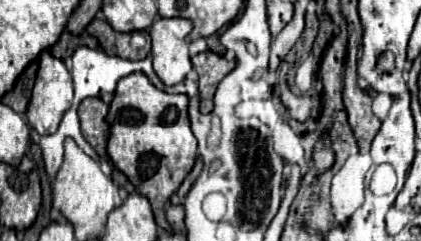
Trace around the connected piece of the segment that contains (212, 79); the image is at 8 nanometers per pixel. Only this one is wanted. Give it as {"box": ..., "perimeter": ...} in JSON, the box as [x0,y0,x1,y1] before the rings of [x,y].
{"box":[191,50,235,114],"perimeter":[[[211,50],[191,58],[193,68],[199,74],[199,94],[201,94],[201,112],[209,114],[213,110],[213,94],[217,84],[235,68],[235,62],[225,60],[223,56],[213,54]]]}

